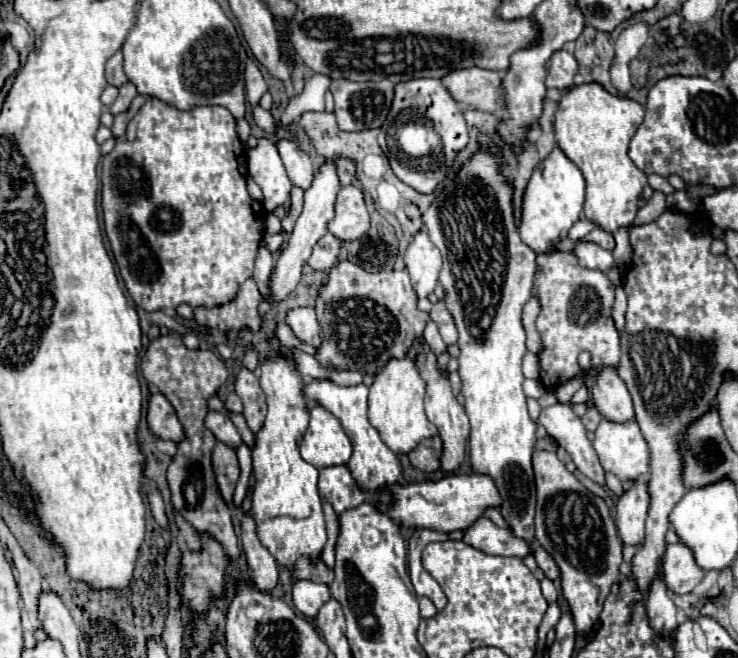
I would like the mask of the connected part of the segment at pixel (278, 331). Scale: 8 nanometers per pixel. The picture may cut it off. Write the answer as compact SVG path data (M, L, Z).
M277 322L277 324L275 324L275 328L273 328L273 336L275 336L281 344L285 344L285 346L297 346L297 348L301 348L303 352L309 352L309 354L315 354L315 352L317 352L313 346L307 346L307 344L299 342L299 340L295 338L295 334L289 330L289 326L287 326L285 322Z

